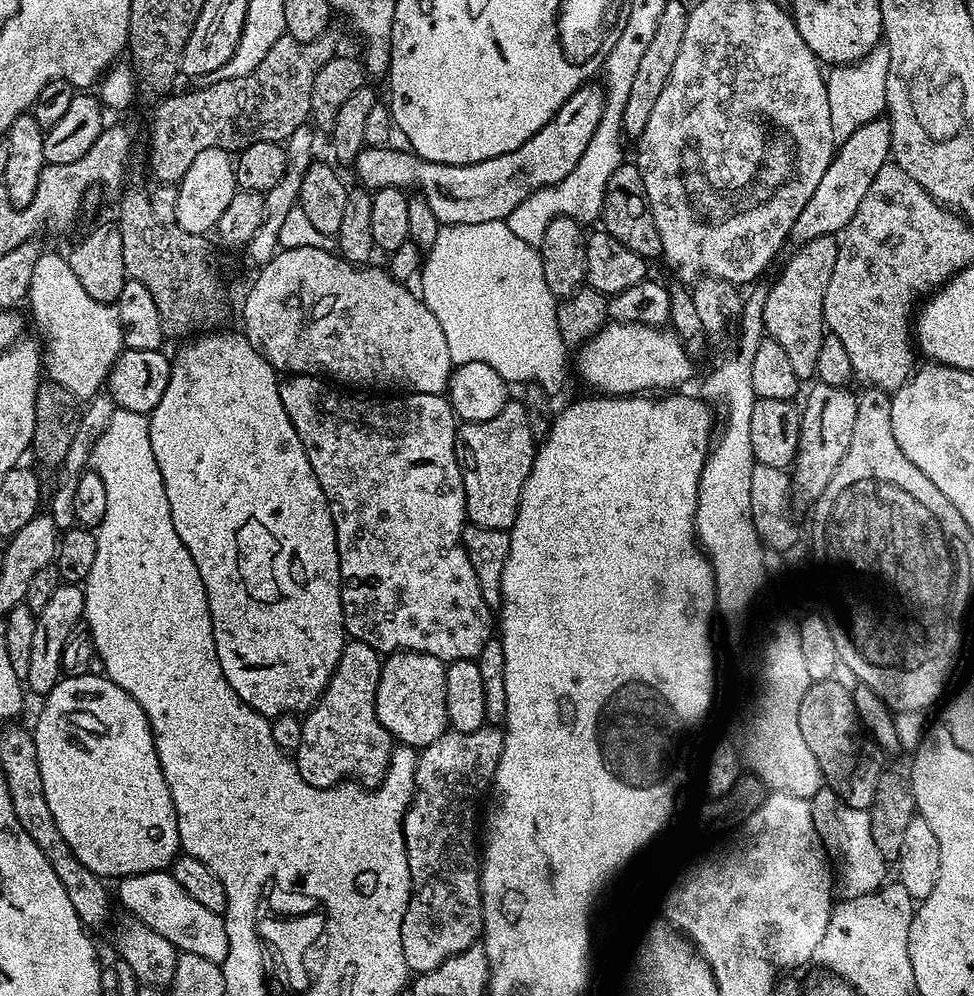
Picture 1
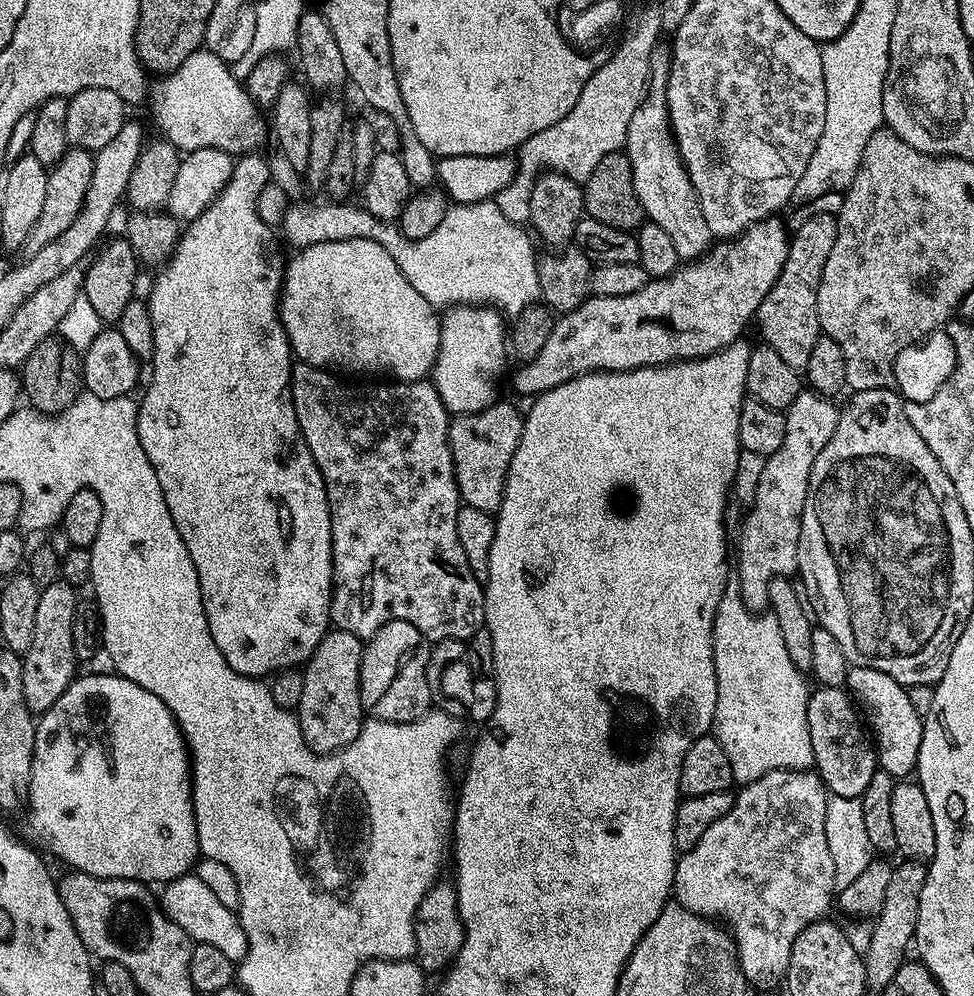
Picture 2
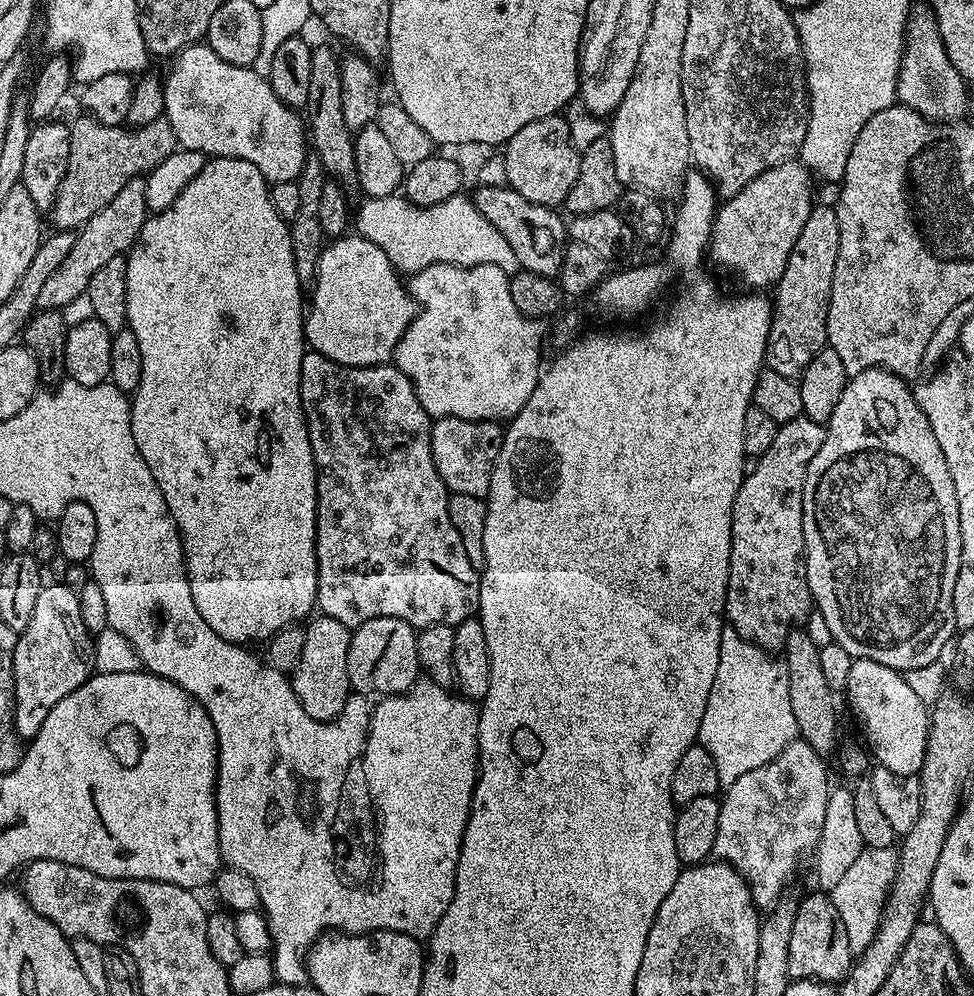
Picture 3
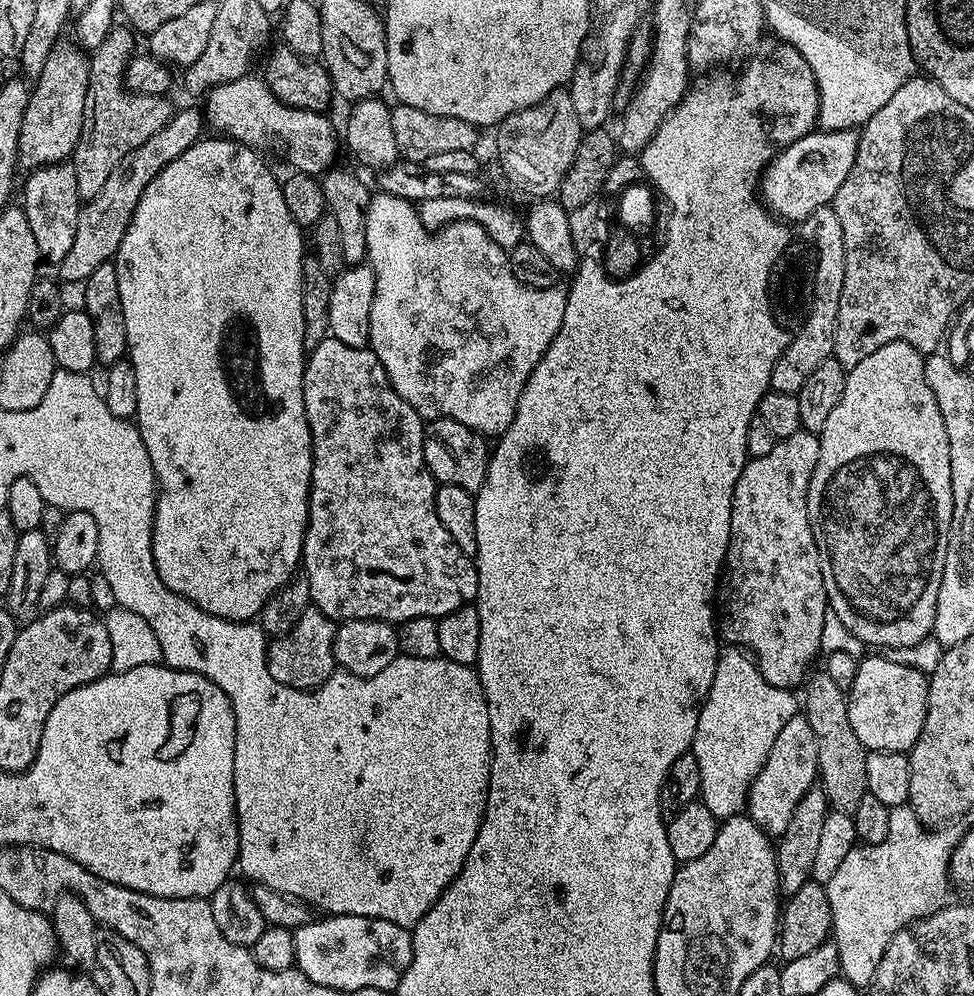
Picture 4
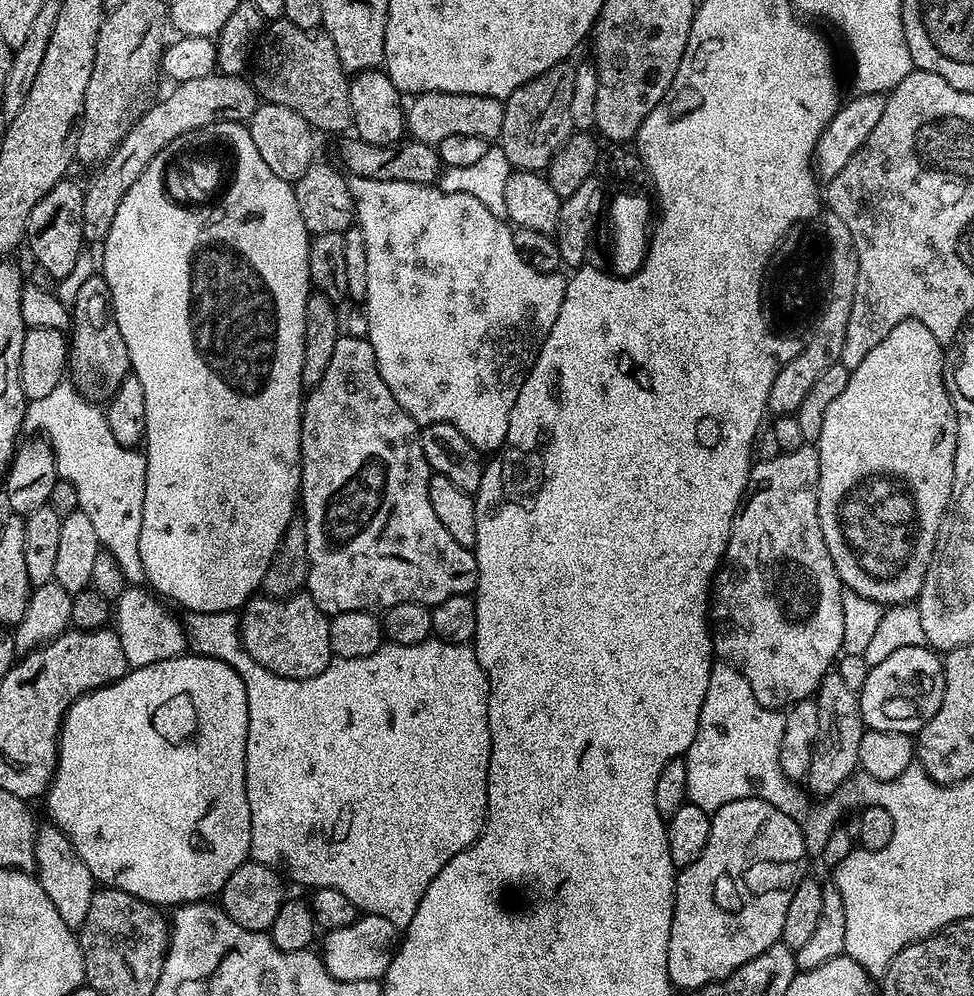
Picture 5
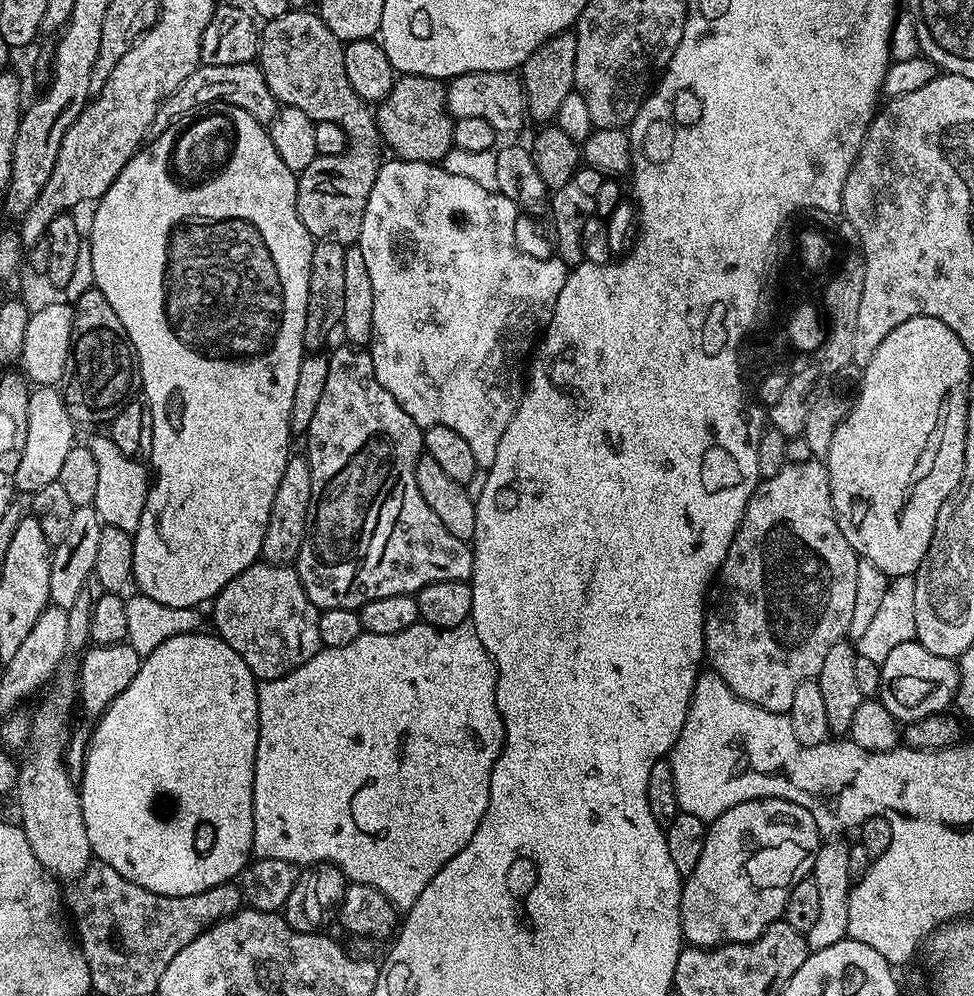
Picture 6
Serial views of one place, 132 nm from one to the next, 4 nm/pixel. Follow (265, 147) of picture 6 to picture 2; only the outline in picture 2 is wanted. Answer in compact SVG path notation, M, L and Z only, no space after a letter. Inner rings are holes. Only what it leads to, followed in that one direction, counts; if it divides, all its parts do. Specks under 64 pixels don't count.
M244 154L232 165L232 173L225 188L217 194L200 216L181 231L180 240L176 244L167 264L159 269L152 289L146 295L146 303L150 310L150 322L154 326L154 354L150 361L152 381L144 392L136 414L136 429L142 442L142 450L146 450L146 458L150 458L150 466L154 466L154 474L158 474L158 486L162 486L162 494L166 498L166 506L170 510L170 518L174 518L174 526L178 526L178 534L182 534L182 542L186 542L186 550L190 550L190 562L194 562L194 570L198 570L198 582L202 594L202 608L206 614L206 622L210 634L214 638L214 646L222 650L222 658L226 658L229 666L243 676L268 678L286 668L296 668L308 663L308 659L318 650L318 642L330 630L332 618L332 515L328 509L326 486L314 458L310 454L310 446L306 446L304 435L300 433L298 418L294 414L292 401L292 365L294 357L288 341L286 330L280 321L280 288L284 284L286 256L280 253L276 245L277 233L269 228L256 213L256 199L262 194L262 186L273 179L272 168L264 154Z

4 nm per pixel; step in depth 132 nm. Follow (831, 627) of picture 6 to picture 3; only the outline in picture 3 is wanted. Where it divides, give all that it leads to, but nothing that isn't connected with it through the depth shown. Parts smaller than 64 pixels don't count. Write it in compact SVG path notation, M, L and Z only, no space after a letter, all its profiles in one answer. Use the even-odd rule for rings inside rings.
M806 415L780 425L770 450L758 457L755 468L745 475L734 498L724 614L727 623L738 635L763 652L779 653L793 627L803 625L814 609L804 564L804 487L810 462L814 462L814 454L822 450L824 430L825 425L814 422Z

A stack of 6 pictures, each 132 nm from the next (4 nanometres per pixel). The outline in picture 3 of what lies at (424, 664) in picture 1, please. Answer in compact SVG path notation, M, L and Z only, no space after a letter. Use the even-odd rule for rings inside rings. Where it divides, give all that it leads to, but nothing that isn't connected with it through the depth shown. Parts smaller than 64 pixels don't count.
M379 616L351 629L350 654L346 654L348 683L353 693L369 698L397 696L421 675L418 662L417 629L402 618Z

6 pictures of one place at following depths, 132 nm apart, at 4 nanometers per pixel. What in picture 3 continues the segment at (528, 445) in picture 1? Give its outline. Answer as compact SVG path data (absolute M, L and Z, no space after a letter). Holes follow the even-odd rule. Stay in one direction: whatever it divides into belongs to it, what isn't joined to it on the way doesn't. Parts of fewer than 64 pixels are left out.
M453 416L433 419L430 450L434 466L449 493L487 497L490 474L494 470L494 462L498 458L498 450L503 441L504 428L495 420L467 420Z

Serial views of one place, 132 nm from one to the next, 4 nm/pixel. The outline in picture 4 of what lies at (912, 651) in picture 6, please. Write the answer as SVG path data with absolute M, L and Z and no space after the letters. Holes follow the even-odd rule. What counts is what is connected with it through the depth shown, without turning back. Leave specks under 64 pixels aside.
M872 654L876 656L869 656L863 657L860 660L860 666L858 668L858 673L855 674L854 678L854 685L851 686L850 689L847 691L848 697L848 708L847 713L850 715L850 726L854 729L854 734L857 735L858 740L862 742L864 748L868 749L868 751L875 751L875 752L903 752L908 753L911 751L914 742L917 741L918 734L921 733L922 730L922 723L925 721L926 710L928 709L928 679L927 675L923 672L920 672L914 667L906 667L904 664L900 664L896 661L889 661L887 657Z

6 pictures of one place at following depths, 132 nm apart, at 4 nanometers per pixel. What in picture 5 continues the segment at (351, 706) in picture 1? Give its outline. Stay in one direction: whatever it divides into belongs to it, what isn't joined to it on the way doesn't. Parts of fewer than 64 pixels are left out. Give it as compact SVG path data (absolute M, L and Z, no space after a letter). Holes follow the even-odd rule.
M257 594L244 605L239 613L240 618L240 640L244 649L266 670L270 670L275 676L290 678L291 680L305 680L314 678L326 670L334 657L330 650L330 630L328 629L329 617L307 594L287 596L285 600L273 600L272 597Z

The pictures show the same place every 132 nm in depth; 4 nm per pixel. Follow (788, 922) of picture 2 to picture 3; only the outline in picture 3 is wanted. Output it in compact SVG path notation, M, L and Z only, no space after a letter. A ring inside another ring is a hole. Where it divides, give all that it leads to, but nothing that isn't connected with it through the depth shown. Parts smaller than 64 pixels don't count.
M797 738L785 746L782 754L727 785L723 793L714 856L735 868L744 879L757 909L770 910L780 901L792 871L819 842L830 793L824 760L821 753Z

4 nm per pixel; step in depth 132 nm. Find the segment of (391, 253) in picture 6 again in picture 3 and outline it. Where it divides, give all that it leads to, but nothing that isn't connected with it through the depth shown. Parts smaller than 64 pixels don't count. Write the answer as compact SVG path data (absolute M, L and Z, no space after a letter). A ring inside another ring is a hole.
M197 42L183 48L182 51L171 61L172 69L168 72L168 77L163 77L164 85L164 115L163 119L170 122L170 126L176 135L176 143L181 149L190 151L200 151L205 158L214 156L225 156L226 158L242 158L246 162L250 162L254 166L258 166L258 170L262 174L262 178L268 181L269 185L277 184L278 182L297 181L304 166L304 161L310 155L310 136L306 131L306 120L297 109L290 107L288 104L283 104L278 98L278 94L274 94L272 87L268 85L265 77L258 75L255 67L244 67L242 65L227 64L211 49L207 42ZM435 264L415 273L409 280L412 281L407 281L406 287L411 292L412 299L416 301L419 311L412 319L412 324L406 330L406 334L402 334L402 338L398 342L394 364L395 367L402 370L402 374L406 374L406 378L412 380L414 390L418 394L418 402L422 402L428 417L453 416L467 420L495 420L497 422L511 420L518 414L518 410L522 410L522 406L526 406L530 394L534 394L534 386L540 381L542 371L540 355L544 352L544 336L546 340L545 321L540 318L524 316L522 310L518 310L518 306L514 306L514 298L510 295L509 273L503 272L493 264L476 264L473 268L466 268L462 264Z

